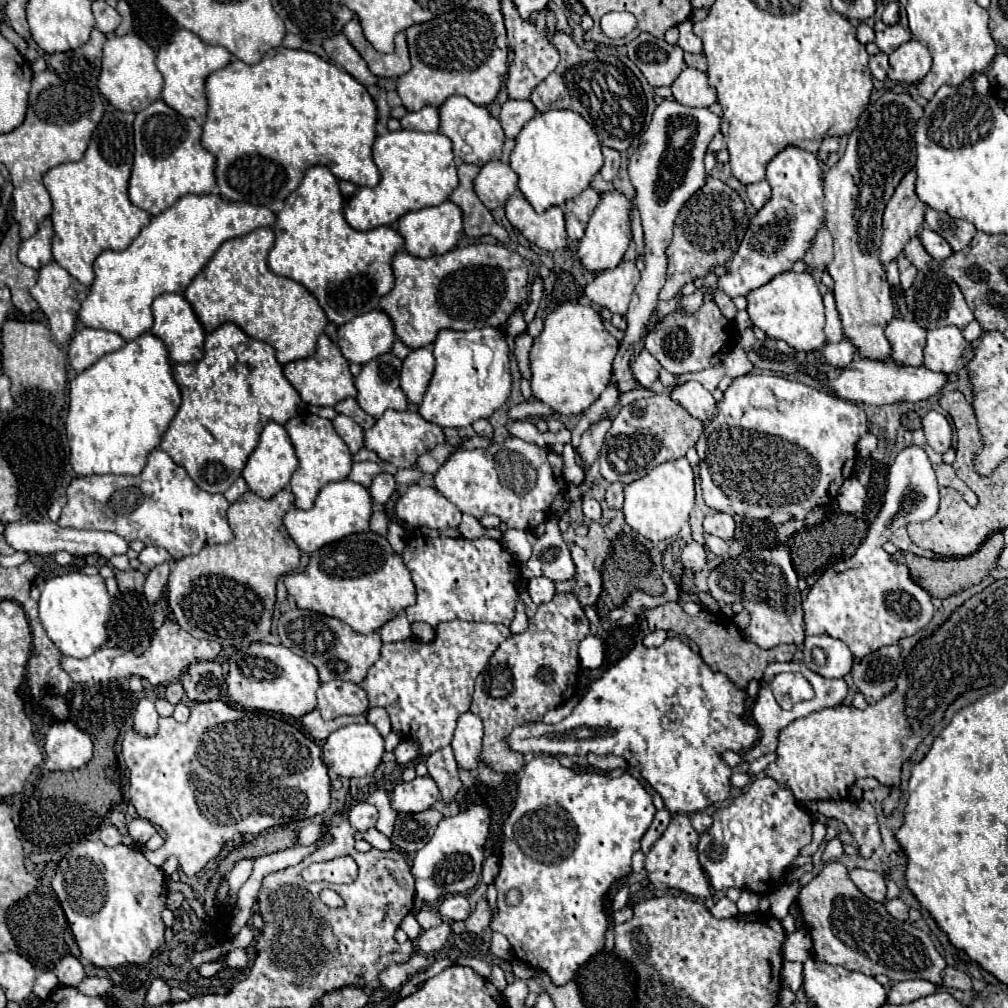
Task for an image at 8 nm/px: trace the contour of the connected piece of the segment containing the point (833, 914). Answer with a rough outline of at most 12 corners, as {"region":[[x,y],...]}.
{"region":[[829,861],[797,897],[819,961],[941,985],[929,935]]}

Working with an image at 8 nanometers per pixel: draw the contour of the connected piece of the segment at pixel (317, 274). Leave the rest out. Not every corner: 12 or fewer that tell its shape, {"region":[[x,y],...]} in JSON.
{"region":[[309,167],[267,265],[337,327],[379,307],[403,237],[355,231],[337,177]]}

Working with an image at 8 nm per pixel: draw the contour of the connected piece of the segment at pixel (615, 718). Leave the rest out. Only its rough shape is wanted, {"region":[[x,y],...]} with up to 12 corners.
{"region":[[679,637],[633,647],[521,755],[621,755],[691,815],[753,747],[745,691]]}

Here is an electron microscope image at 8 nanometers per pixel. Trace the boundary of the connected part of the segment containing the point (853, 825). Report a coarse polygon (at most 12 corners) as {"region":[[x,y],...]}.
{"region":[[867,799],[817,801],[817,813],[843,821],[863,857],[881,845]]}

